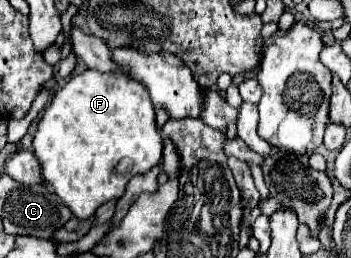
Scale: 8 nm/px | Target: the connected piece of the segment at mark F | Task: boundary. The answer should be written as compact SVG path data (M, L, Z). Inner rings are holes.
M84 70L70 78L54 96L46 108L38 130L34 134L34 154L38 156L44 180L52 184L58 198L80 220L94 216L96 208L108 200L118 200L124 194L128 180L136 174L150 172L162 158L162 136L156 126L156 112L150 96L142 84L128 78L122 72L98 72Z

